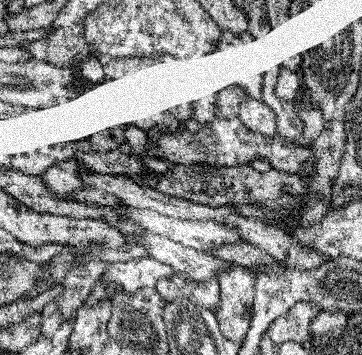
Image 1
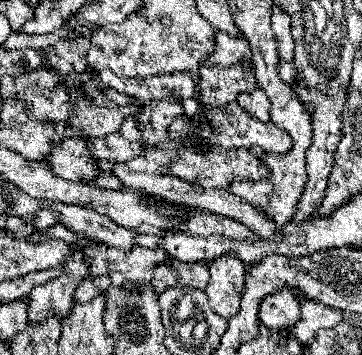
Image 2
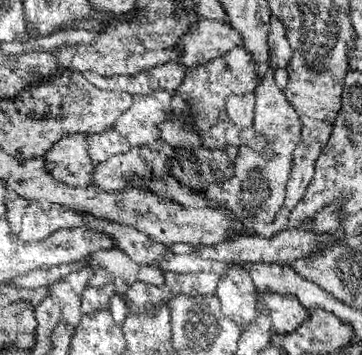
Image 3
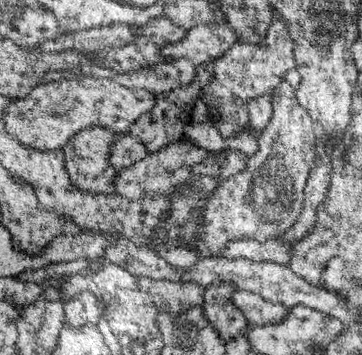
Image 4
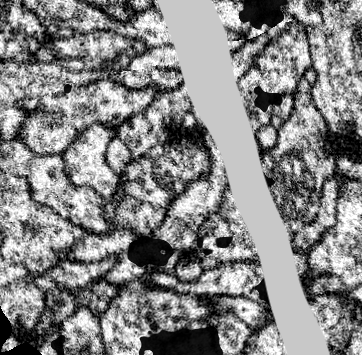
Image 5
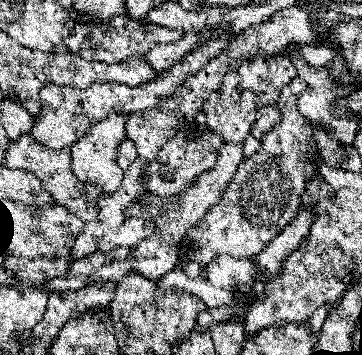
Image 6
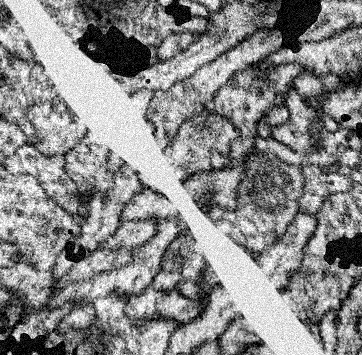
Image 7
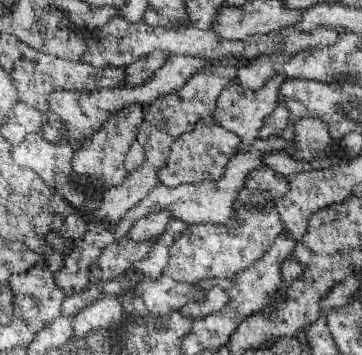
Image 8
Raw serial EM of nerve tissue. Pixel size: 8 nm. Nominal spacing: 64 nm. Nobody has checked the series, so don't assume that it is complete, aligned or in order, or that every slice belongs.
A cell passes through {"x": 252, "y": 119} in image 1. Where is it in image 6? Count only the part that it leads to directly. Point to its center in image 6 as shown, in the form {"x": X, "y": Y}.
{"x": 267, "y": 118}

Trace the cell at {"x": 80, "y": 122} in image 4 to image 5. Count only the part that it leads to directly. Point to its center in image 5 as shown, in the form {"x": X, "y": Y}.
{"x": 62, "y": 114}

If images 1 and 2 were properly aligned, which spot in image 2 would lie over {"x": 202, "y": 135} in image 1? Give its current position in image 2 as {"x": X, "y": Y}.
{"x": 195, "y": 113}

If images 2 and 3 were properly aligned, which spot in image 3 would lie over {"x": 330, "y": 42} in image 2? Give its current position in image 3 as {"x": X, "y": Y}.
{"x": 324, "y": 48}

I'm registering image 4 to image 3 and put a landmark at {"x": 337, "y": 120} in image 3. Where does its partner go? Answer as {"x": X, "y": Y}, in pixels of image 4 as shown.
{"x": 348, "y": 116}

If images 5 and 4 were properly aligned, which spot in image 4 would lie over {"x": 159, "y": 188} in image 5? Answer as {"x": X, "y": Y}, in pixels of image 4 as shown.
{"x": 161, "y": 186}

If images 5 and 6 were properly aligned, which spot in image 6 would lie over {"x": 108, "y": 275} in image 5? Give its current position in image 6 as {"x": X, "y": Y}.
{"x": 115, "y": 264}

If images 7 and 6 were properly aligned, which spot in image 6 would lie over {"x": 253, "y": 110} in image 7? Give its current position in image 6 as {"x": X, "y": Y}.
{"x": 248, "y": 115}

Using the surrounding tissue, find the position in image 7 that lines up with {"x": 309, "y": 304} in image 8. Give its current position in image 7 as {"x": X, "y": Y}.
{"x": 327, "y": 294}

